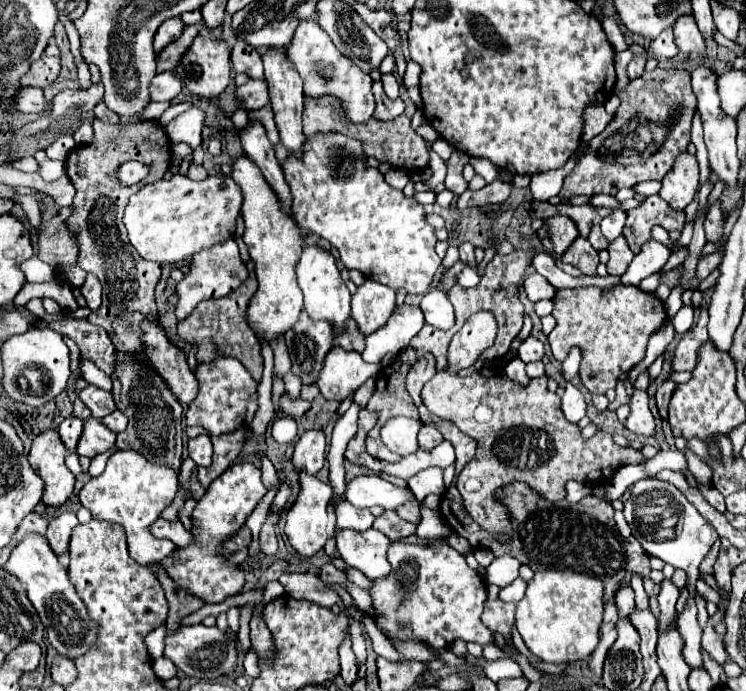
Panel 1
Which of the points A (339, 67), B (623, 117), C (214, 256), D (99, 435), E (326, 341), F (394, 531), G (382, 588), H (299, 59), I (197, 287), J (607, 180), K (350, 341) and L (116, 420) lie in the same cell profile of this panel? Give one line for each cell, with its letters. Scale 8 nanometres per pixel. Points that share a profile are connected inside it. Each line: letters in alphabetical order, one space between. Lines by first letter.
A H
B J
C I
D
E
F
G
K
L

